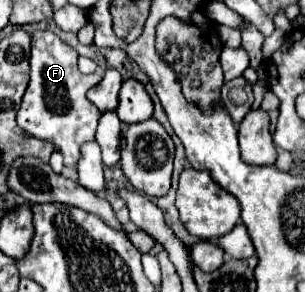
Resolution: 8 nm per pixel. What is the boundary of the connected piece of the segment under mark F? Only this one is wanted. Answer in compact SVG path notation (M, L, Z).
M36 31L32 35L32 55L30 55L30 85L24 93L22 105L16 113L18 125L34 135L56 145L64 155L66 167L76 167L80 157L80 145L94 141L96 125L100 119L98 109L86 99L86 91L98 85L104 77L104 71L84 75L78 71L78 53L60 41L52 31Z

